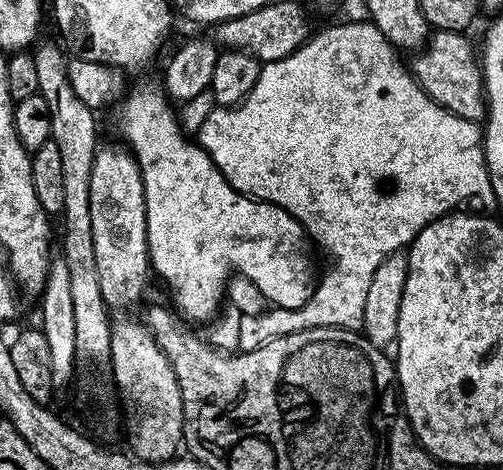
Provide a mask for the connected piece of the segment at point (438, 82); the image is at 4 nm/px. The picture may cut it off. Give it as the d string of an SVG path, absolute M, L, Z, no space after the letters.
M437 29L426 44L410 61L412 76L416 78L430 99L434 99L446 111L467 121L483 122L486 117L484 70L478 53L472 50L463 32L454 29Z

